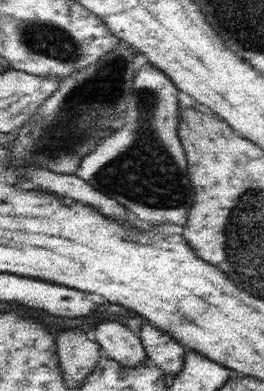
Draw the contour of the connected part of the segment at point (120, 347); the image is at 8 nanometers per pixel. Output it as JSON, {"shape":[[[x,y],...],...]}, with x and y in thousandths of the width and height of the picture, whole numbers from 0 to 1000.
{"shape":[[[394,818],[356,839],[367,880],[470,939],[527,939],[561,921],[534,867],[473,826]]]}

